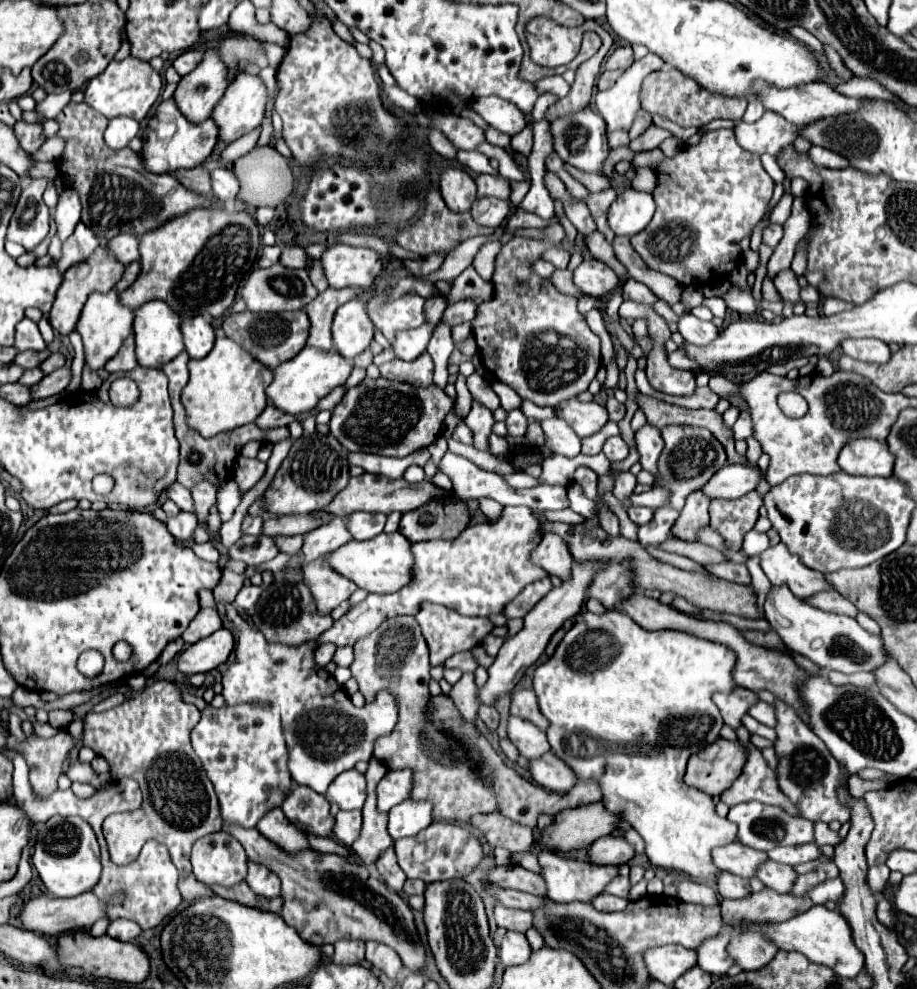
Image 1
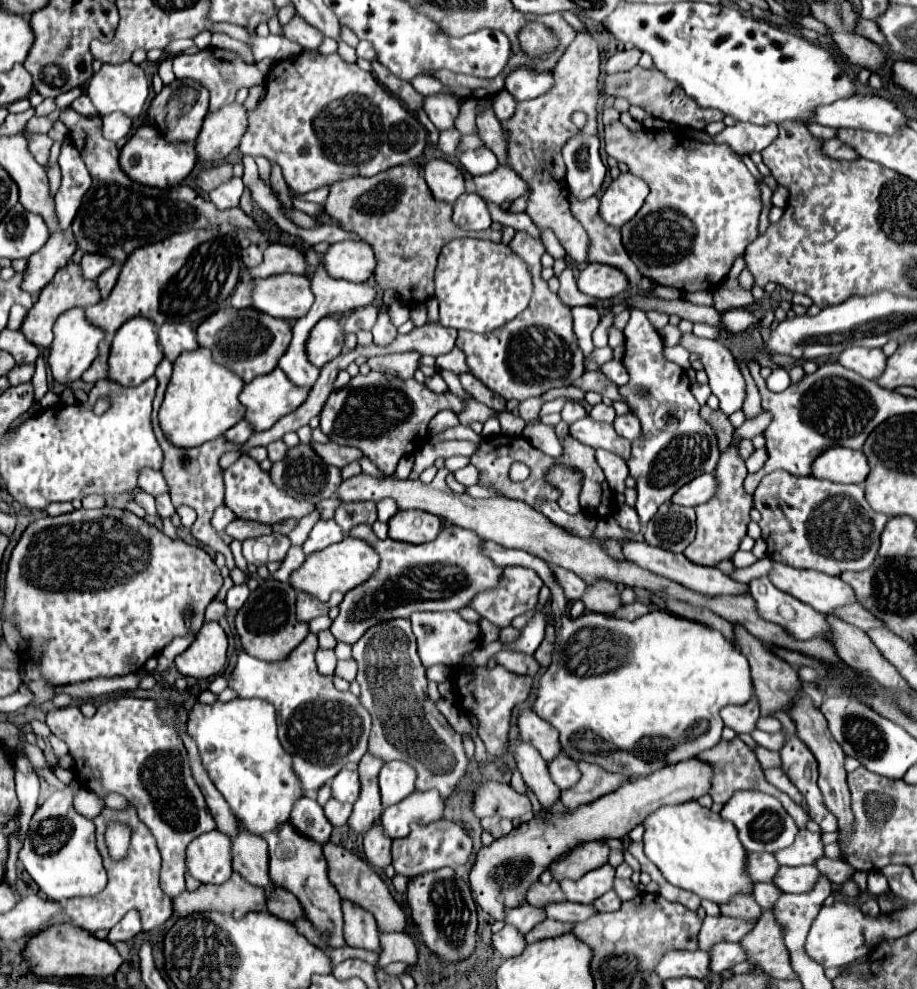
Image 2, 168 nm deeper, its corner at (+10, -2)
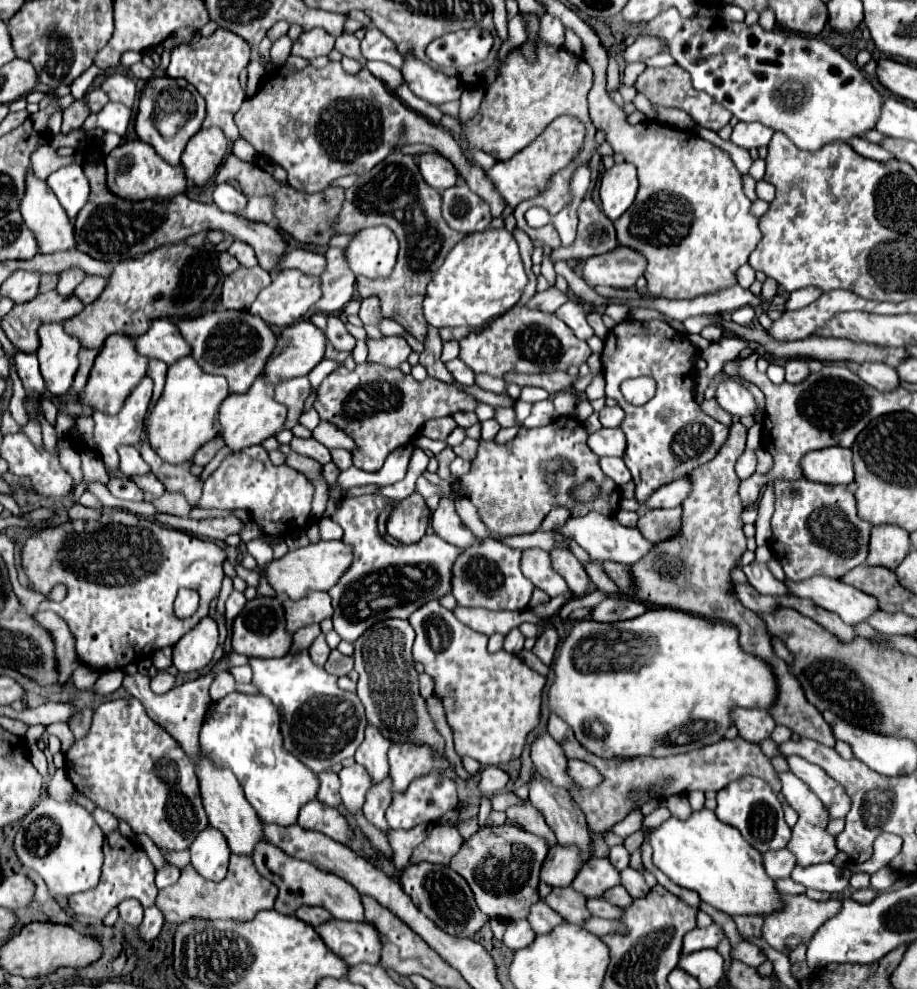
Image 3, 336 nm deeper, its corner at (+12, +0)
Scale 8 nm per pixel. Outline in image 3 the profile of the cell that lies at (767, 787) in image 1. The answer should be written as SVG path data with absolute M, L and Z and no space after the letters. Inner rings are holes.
M550 717L548 719L548 731L550 735L560 743L560 747L564 749L568 759L580 759L586 761L590 765L594 765L600 775L602 775L602 783L594 789L572 789L570 795L572 799L578 803L578 807L582 809L582 813L586 815L588 827L594 831L608 831L614 823L622 821L630 811L634 811L640 805L634 805L630 801L630 791L638 789L638 791L646 791L648 787L656 785L656 783L668 783L666 791L662 797L670 797L670 795L686 795L690 791L720 791L724 789L730 781L736 781L744 775L754 775L754 777L762 777L774 793L780 793L780 785L778 785L778 777L776 771L770 765L770 759L760 751L760 747L756 743L744 741L742 737L736 739L722 739L714 745L702 747L702 749L694 749L690 753L680 753L674 757L632 757L626 761L606 761L602 757L596 757L592 753L586 753L586 749L582 749L582 745L578 745L578 741L572 737L572 729L560 719L560 717Z

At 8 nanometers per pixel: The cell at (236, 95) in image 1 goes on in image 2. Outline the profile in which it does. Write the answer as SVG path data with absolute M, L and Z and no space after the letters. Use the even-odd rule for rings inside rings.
M238 103L226 105L220 111L208 113L202 131L196 139L196 155L202 163L226 159L238 147L246 131L246 109Z

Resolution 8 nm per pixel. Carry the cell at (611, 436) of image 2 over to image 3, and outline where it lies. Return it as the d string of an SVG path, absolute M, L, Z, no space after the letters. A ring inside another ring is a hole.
M600 429L588 437L588 447L598 455L610 455L610 457L622 457L626 449L626 439L622 429Z

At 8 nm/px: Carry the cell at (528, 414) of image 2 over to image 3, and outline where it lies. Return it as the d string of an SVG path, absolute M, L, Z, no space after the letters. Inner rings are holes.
M552 399L548 401L542 401L542 403L534 403L532 405L532 413L526 417L524 421L524 427L544 427L544 425L550 425L558 419L558 413L552 405Z

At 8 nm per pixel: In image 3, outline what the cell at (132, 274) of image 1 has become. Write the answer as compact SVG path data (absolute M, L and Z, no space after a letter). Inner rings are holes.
M88 275L88 277L78 285L78 289L74 291L74 295L76 295L80 301L84 301L84 305L94 303L94 301L100 297L100 293L104 291L106 283L108 283L106 277L100 277L100 275Z

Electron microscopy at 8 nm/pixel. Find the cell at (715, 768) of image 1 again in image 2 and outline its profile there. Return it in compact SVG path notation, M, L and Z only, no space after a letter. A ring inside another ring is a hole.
M692 757L688 761L680 761L660 771L654 771L648 777L640 777L620 785L616 791L596 799L590 805L584 805L568 815L548 815L534 817L528 823L512 829L504 839L494 839L490 845L482 845L476 853L468 881L474 891L476 903L494 919L504 921L506 909L520 907L526 903L526 893L532 883L548 869L548 865L560 855L568 853L580 841L596 841L596 839L622 839L636 825L640 825L648 817L648 809L654 811L662 805L678 805L686 801L696 801L706 795L710 789L712 769L708 763Z

